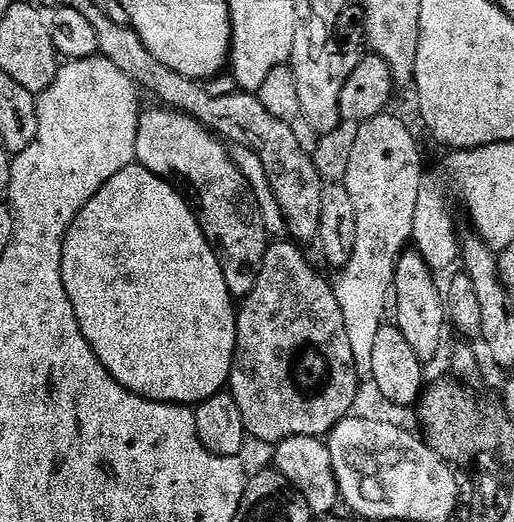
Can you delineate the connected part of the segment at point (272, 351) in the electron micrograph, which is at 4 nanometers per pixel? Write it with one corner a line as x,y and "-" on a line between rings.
284,241
269,242
266,253
262,257
262,269
258,273
258,281
250,294
243,296
236,312
236,352
232,358
232,372
228,378
228,387
242,413
244,430
249,436
261,439
264,443
275,445
290,437
317,437
327,436
328,432
340,422
349,418
350,405
355,397
358,376
356,374
356,362
354,353
350,353
350,341
346,338
346,321
342,321
342,309
338,309
338,297
336,288
328,283
308,264
308,259
303,255
301,248
295,242
280,243

